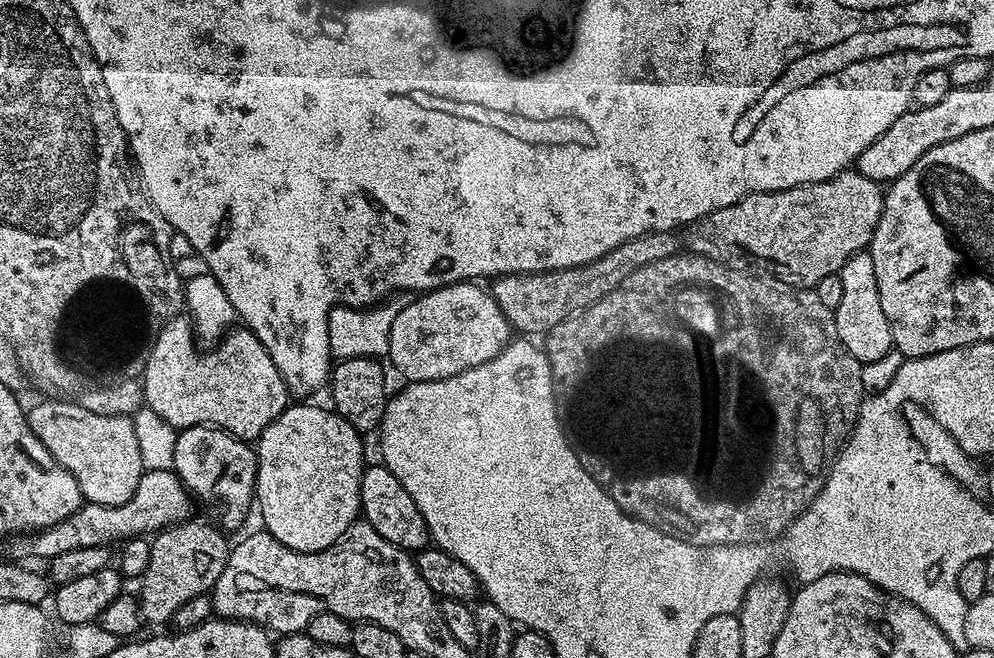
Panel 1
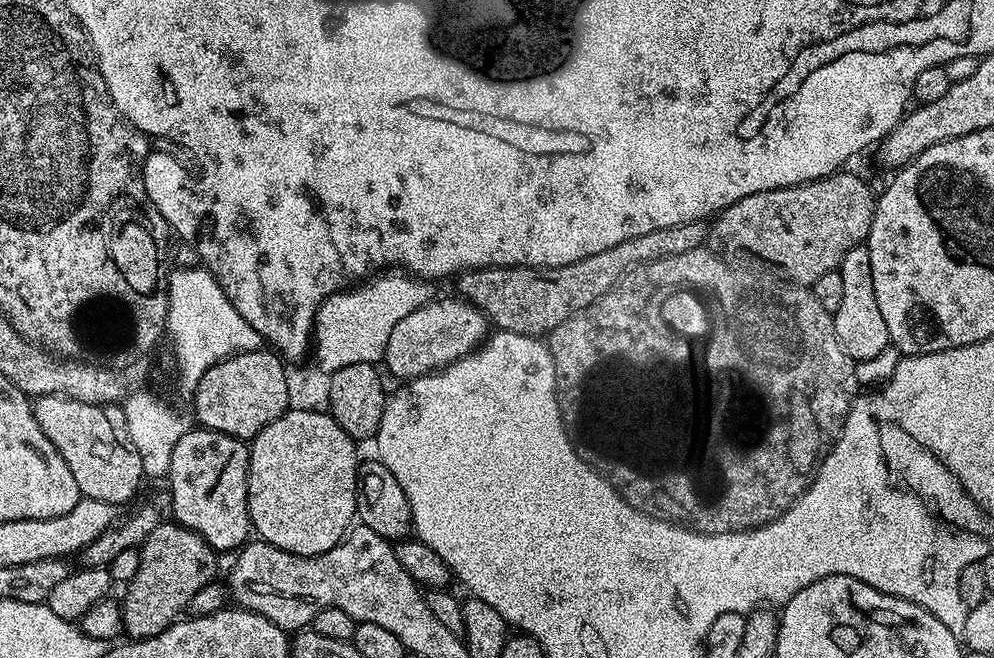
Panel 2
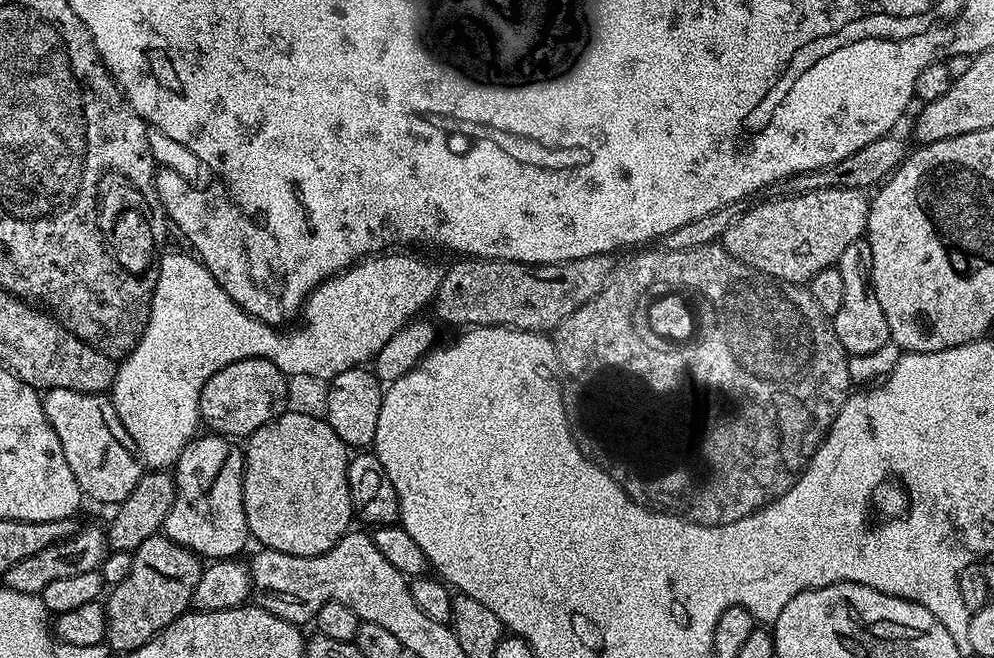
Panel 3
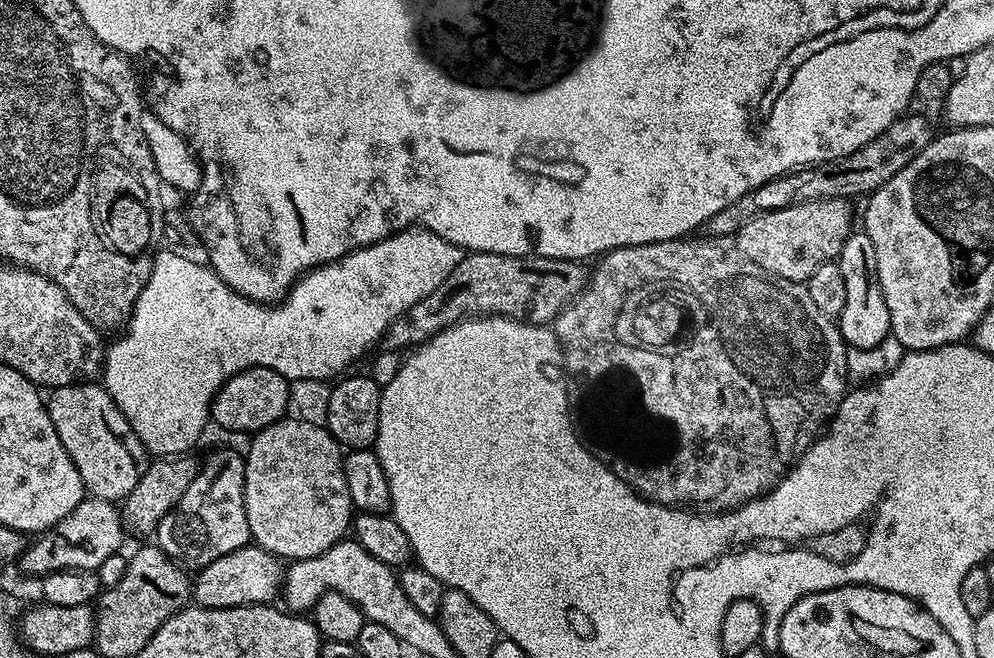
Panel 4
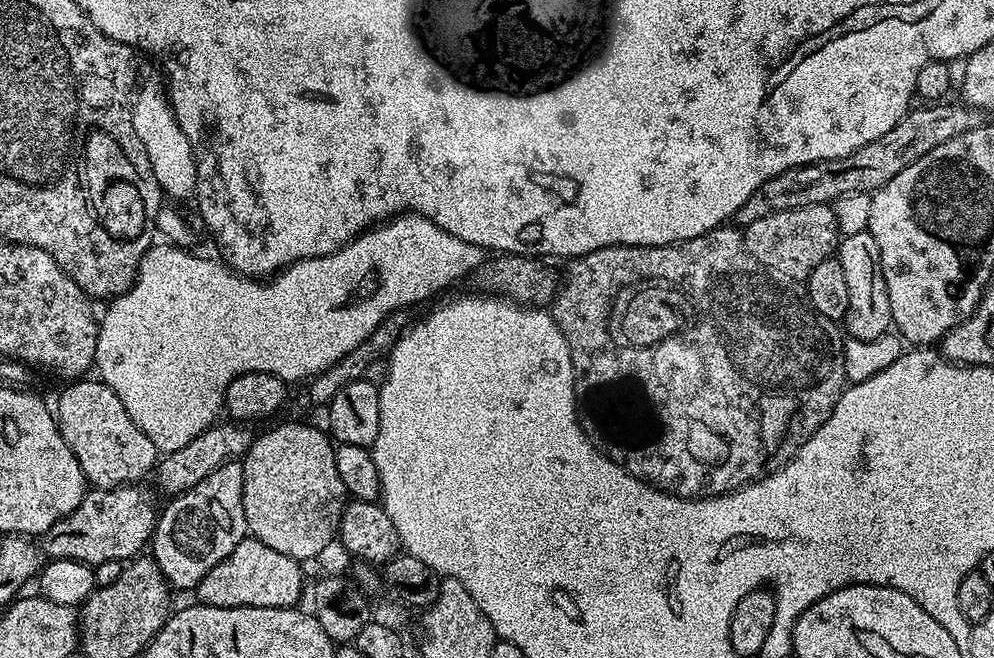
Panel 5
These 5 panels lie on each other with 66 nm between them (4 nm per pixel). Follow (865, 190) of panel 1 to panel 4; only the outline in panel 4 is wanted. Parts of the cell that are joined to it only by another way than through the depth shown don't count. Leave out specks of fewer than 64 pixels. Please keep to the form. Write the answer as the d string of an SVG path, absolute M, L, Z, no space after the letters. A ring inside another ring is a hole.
M826 198L825 200L815 200L814 202L802 202L798 206L786 206L782 210L770 210L742 226L742 230L737 232L734 239L736 244L762 271L777 276L783 280L799 280L807 282L810 274L818 270L818 266L831 264L839 257L842 246L846 238L854 231L852 225L852 208L848 200L838 198Z

